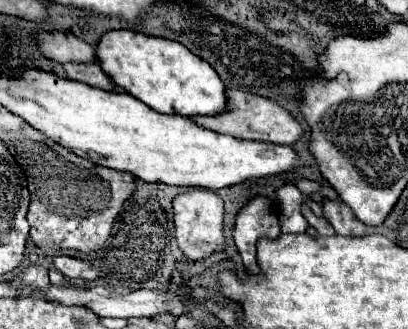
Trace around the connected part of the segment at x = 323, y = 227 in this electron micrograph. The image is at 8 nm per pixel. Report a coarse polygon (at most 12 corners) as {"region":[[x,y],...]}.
{"region":[[306,203],[302,215],[318,235],[334,235],[332,225],[324,217],[316,217]]}

